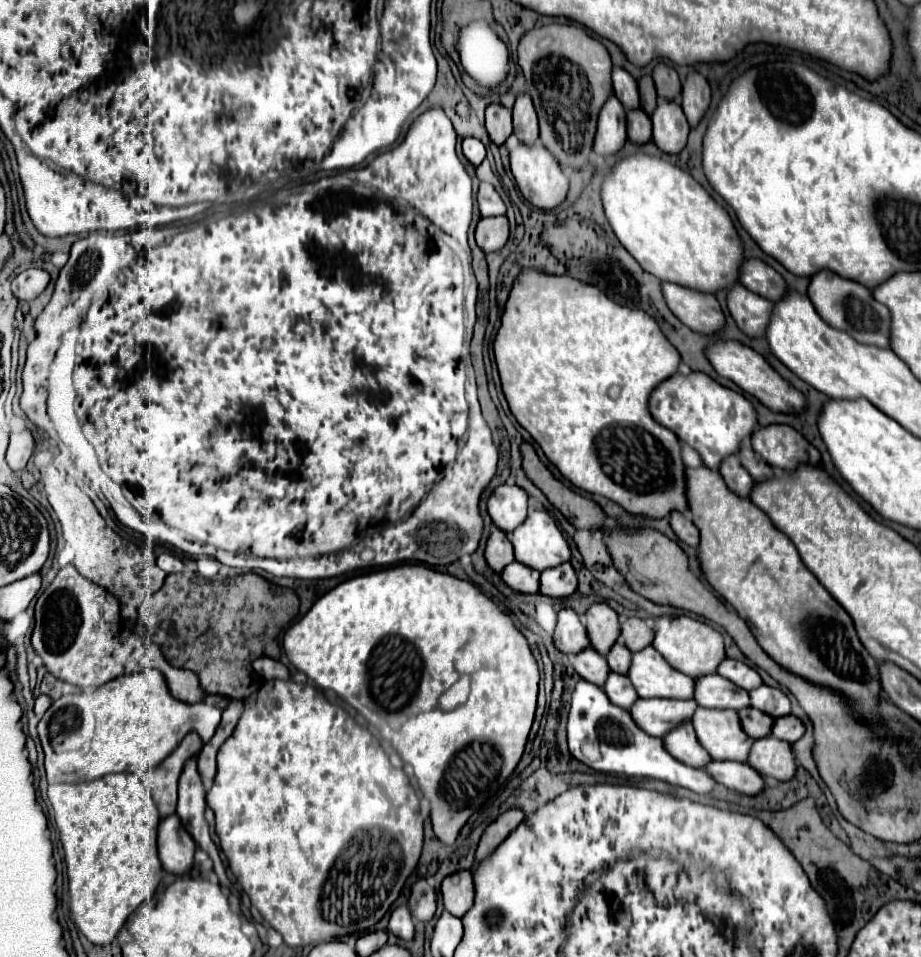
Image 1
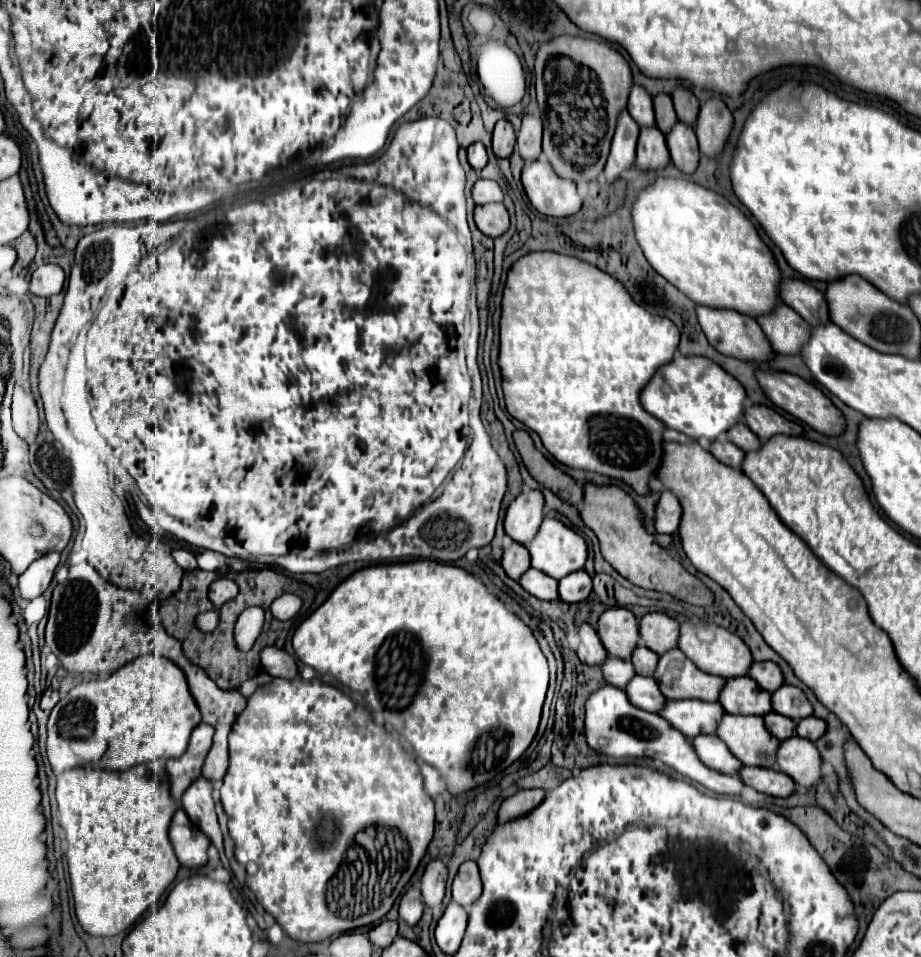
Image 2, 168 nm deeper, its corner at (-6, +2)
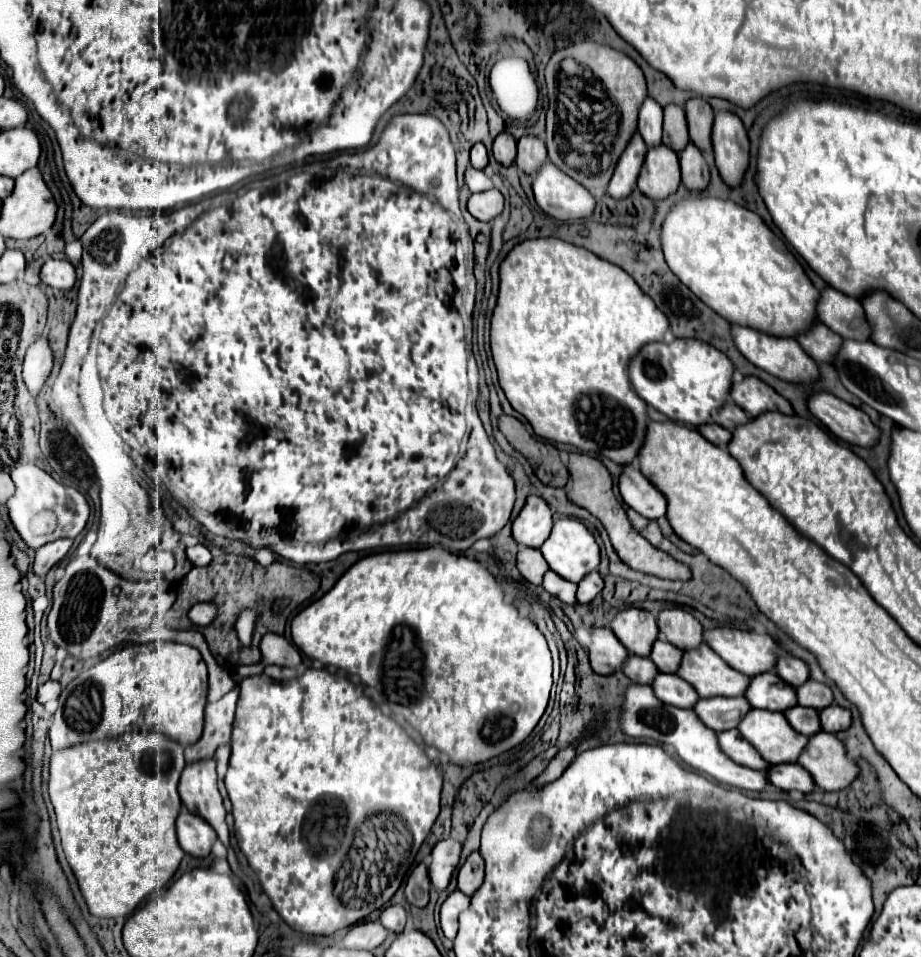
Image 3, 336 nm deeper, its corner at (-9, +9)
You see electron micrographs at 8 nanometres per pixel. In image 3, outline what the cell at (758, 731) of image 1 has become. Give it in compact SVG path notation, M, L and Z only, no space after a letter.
M791 707L785 713L787 721L791 723L791 727L803 735L815 735L821 731L821 723L819 723L819 711L817 709L809 709L809 707Z

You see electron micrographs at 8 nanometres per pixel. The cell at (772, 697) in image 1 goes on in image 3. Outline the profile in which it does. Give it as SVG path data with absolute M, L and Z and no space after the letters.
M809 679L805 685L797 687L797 701L803 707L815 707L821 711L833 703L833 691L825 683Z

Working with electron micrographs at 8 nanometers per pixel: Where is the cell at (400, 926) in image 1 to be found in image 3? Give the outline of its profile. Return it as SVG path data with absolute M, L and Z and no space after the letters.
M419 863L409 879L407 879L407 887L405 887L405 897L411 905L415 907L425 907L429 901L429 877L427 877L427 865Z

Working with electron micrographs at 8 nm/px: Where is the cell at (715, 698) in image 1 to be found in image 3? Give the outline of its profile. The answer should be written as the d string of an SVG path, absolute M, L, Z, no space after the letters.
M761 673L751 679L751 687L747 687L745 697L753 707L771 709L771 711L787 711L797 705L795 687L783 683L777 673Z

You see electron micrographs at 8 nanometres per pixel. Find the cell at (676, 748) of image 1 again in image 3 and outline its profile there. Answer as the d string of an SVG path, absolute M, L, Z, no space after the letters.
M729 729L729 731L719 733L719 745L721 745L723 753L727 753L739 765L745 765L751 769L763 769L763 771L767 771L771 767L771 763L763 761L759 751L741 737L739 729Z

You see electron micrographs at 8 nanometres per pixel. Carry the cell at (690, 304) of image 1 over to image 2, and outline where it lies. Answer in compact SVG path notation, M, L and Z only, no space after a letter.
M694 306L696 318L700 322L700 328L704 330L708 342L722 354L726 356L736 356L742 360L760 360L766 362L772 358L772 346L770 342L764 338L764 332L760 330L760 326L756 324L756 320L748 314L740 314L736 310L726 310L726 308L710 308L710 306Z

